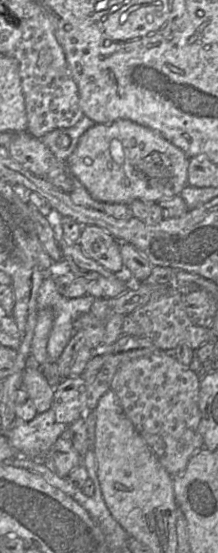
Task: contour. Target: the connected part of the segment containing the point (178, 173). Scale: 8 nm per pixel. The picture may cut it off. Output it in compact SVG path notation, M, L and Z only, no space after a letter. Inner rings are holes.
M127 119L95 123L79 139L66 161L65 167L97 201L129 205L136 199L157 203L161 199L177 196L188 183L189 157L157 131Z

